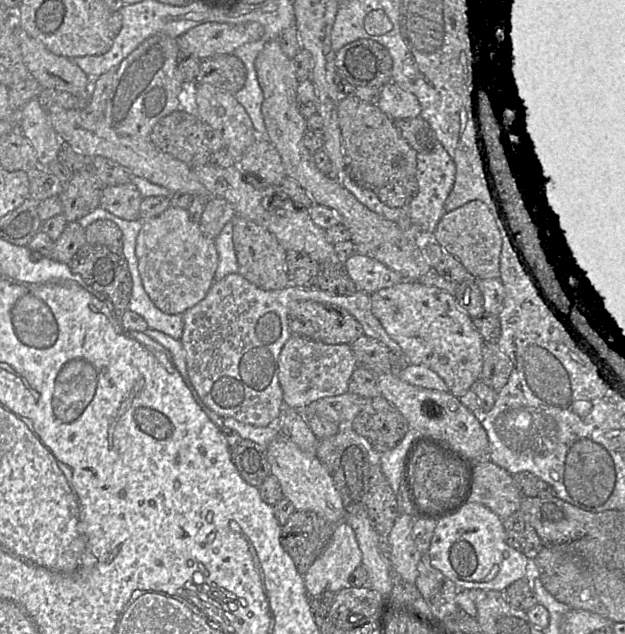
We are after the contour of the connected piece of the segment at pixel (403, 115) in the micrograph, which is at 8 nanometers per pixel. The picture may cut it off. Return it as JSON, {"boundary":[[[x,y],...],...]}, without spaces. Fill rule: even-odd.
{"boundary":[[[393,82],[380,89],[377,106],[393,120],[417,118],[421,113],[417,98]]]}

